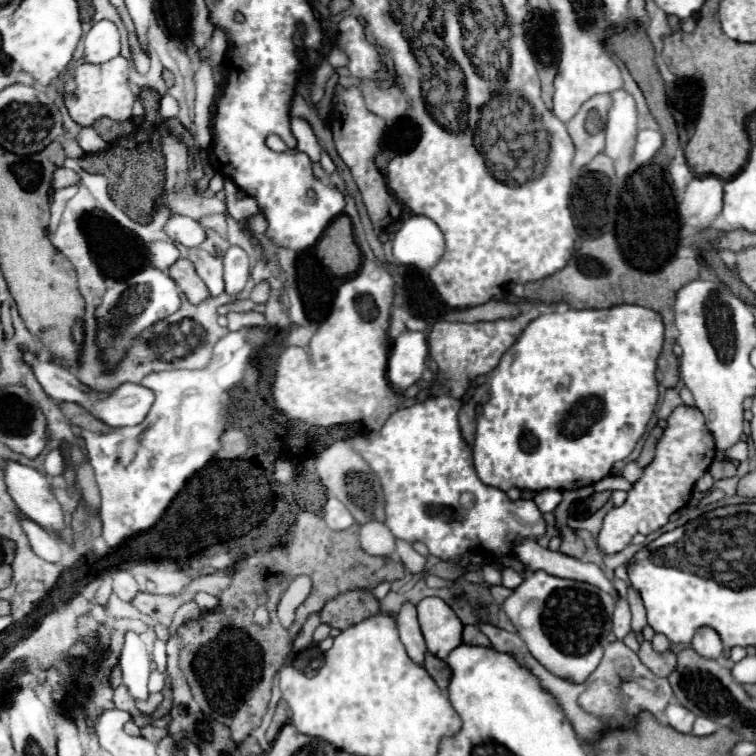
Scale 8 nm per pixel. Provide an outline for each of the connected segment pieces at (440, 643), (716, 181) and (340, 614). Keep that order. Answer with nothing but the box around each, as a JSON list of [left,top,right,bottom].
[[416,598,462,660],[678,176,722,230],[320,590,382,630]]

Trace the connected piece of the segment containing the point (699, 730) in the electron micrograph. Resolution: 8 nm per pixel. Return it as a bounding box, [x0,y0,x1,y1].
[692,716,718,736]

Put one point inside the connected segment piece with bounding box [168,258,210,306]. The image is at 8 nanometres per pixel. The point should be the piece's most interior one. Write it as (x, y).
(183, 272)

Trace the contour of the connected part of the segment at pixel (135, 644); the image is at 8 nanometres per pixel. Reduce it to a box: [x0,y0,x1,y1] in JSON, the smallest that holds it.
[120,630,152,700]

